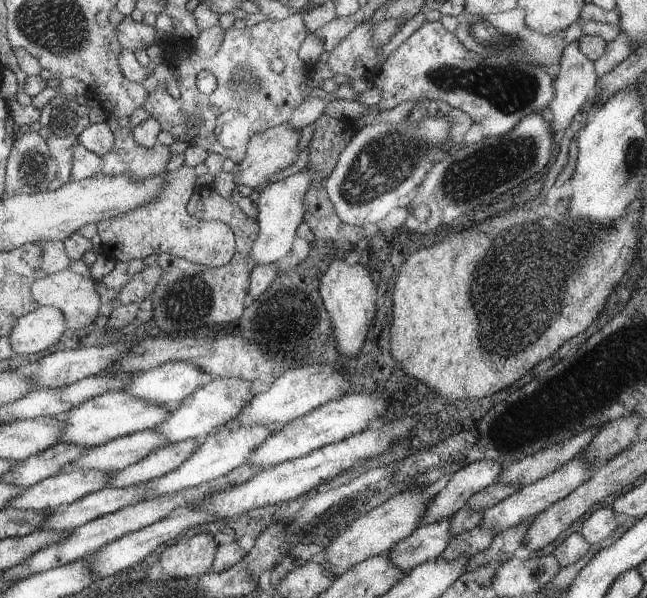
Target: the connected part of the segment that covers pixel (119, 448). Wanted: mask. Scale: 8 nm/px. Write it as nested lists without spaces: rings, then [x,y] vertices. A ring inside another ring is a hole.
[[[146,429],[110,442],[89,448],[75,463],[74,468],[119,471],[140,462],[158,447],[170,444],[156,429]]]

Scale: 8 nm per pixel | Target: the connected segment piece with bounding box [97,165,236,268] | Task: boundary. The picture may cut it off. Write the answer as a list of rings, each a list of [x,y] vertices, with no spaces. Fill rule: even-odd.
[[[183,165],[167,174],[162,192],[150,204],[98,223],[97,233],[109,258],[120,262],[144,259],[150,254],[171,253],[205,267],[218,268],[229,263],[236,254],[236,233],[227,224],[196,220],[186,212],[194,188],[194,167]]]

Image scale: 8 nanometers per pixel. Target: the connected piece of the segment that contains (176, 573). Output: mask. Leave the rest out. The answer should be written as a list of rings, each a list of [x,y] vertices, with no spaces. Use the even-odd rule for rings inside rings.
[[[198,534],[185,542],[176,542],[162,553],[159,565],[170,578],[192,581],[210,573],[214,560],[214,538],[210,534]]]

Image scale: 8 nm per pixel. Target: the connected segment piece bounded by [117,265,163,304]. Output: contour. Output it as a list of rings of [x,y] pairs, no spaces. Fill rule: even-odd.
[[[158,266],[144,267],[144,270],[133,276],[133,279],[118,293],[117,301],[122,304],[140,303],[150,298],[161,279],[163,270]]]

